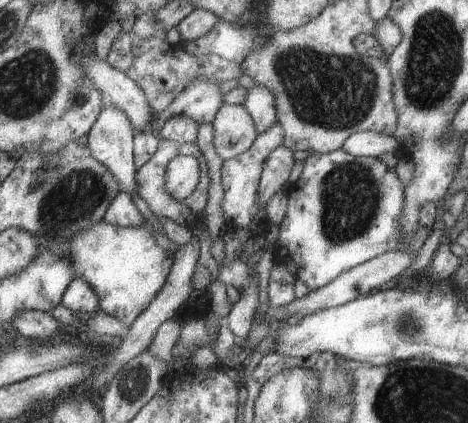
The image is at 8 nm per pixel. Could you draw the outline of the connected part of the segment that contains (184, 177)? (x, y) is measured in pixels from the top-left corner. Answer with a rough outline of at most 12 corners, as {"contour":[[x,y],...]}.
{"contour":[[174,156],[166,166],[166,193],[183,202],[200,177],[194,156]]}

